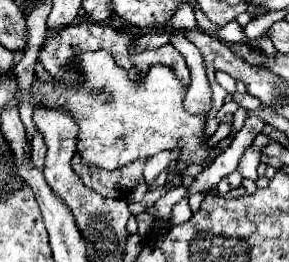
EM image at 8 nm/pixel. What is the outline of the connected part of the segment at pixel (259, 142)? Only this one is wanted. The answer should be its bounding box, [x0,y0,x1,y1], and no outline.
[238,134,272,180]

